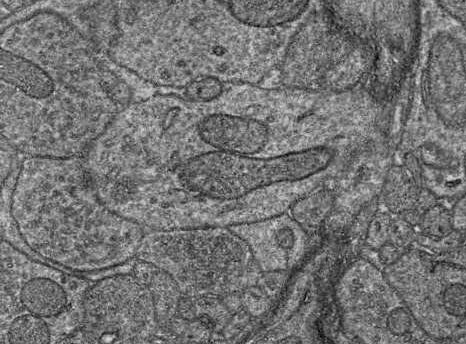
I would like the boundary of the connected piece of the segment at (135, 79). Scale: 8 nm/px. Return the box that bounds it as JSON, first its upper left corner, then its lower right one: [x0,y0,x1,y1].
[101,52,186,102]

